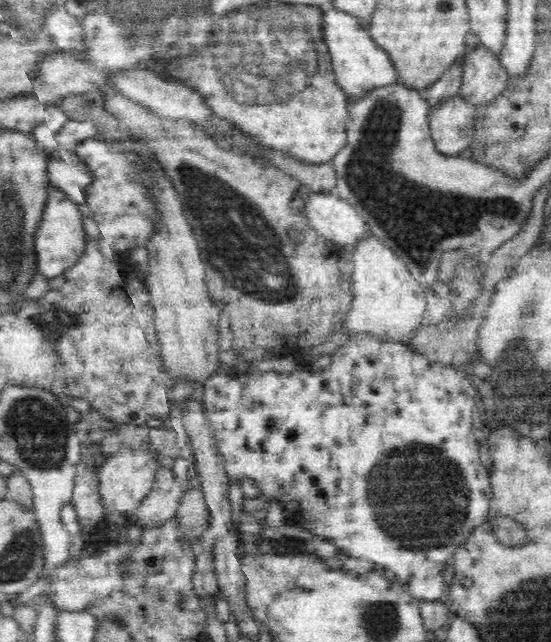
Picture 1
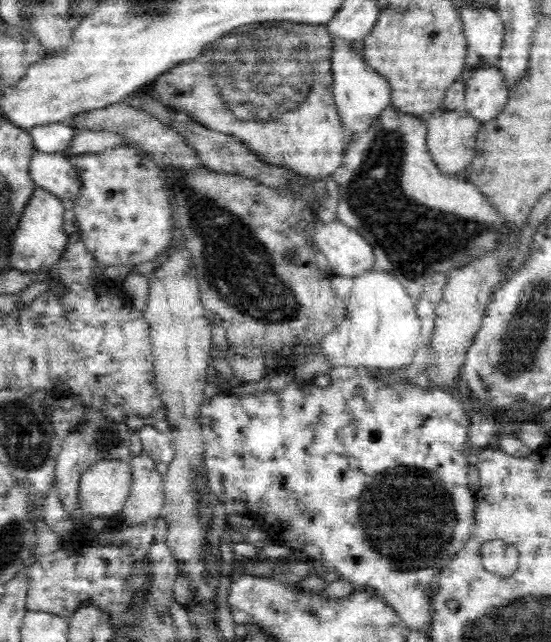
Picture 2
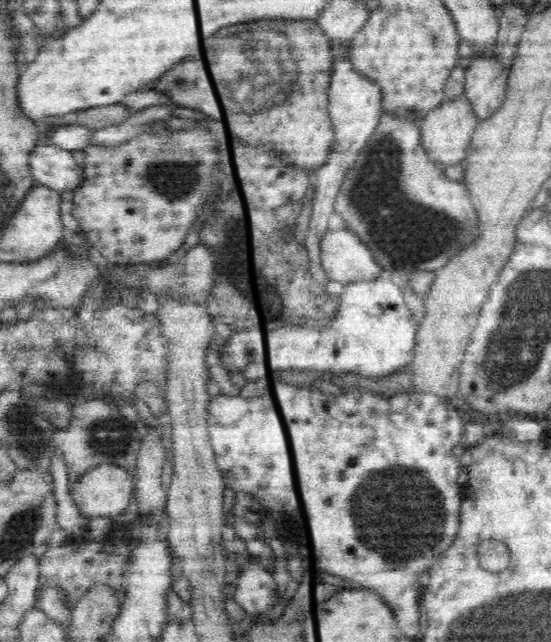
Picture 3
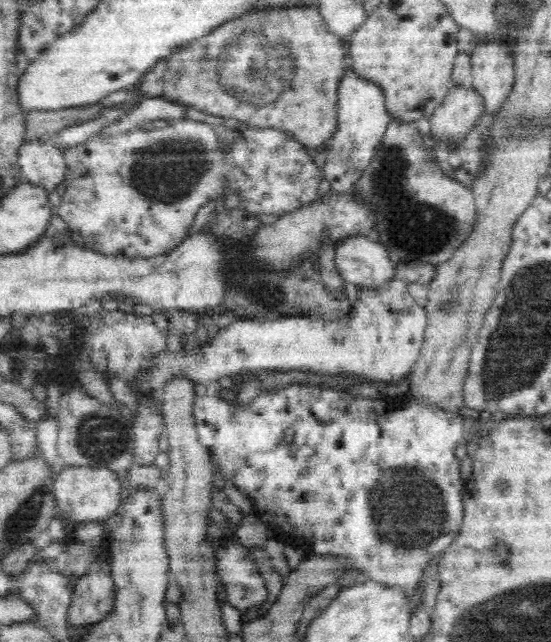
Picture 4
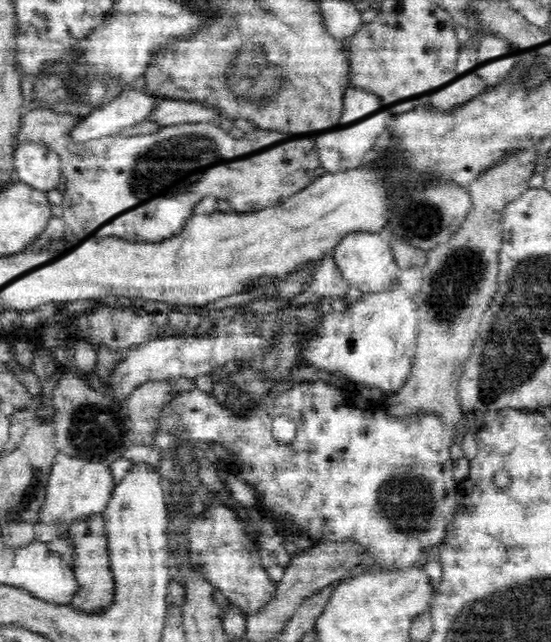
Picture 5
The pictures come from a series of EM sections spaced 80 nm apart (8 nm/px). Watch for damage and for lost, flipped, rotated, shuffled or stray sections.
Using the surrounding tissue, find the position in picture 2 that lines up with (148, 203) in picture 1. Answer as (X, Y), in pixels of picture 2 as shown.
(145, 221)

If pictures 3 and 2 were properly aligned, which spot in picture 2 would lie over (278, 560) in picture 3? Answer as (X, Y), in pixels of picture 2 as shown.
(267, 562)

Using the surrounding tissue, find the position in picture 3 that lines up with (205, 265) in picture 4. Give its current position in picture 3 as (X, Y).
(214, 263)

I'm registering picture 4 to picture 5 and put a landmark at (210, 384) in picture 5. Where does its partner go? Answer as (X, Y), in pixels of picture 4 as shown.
(213, 390)

